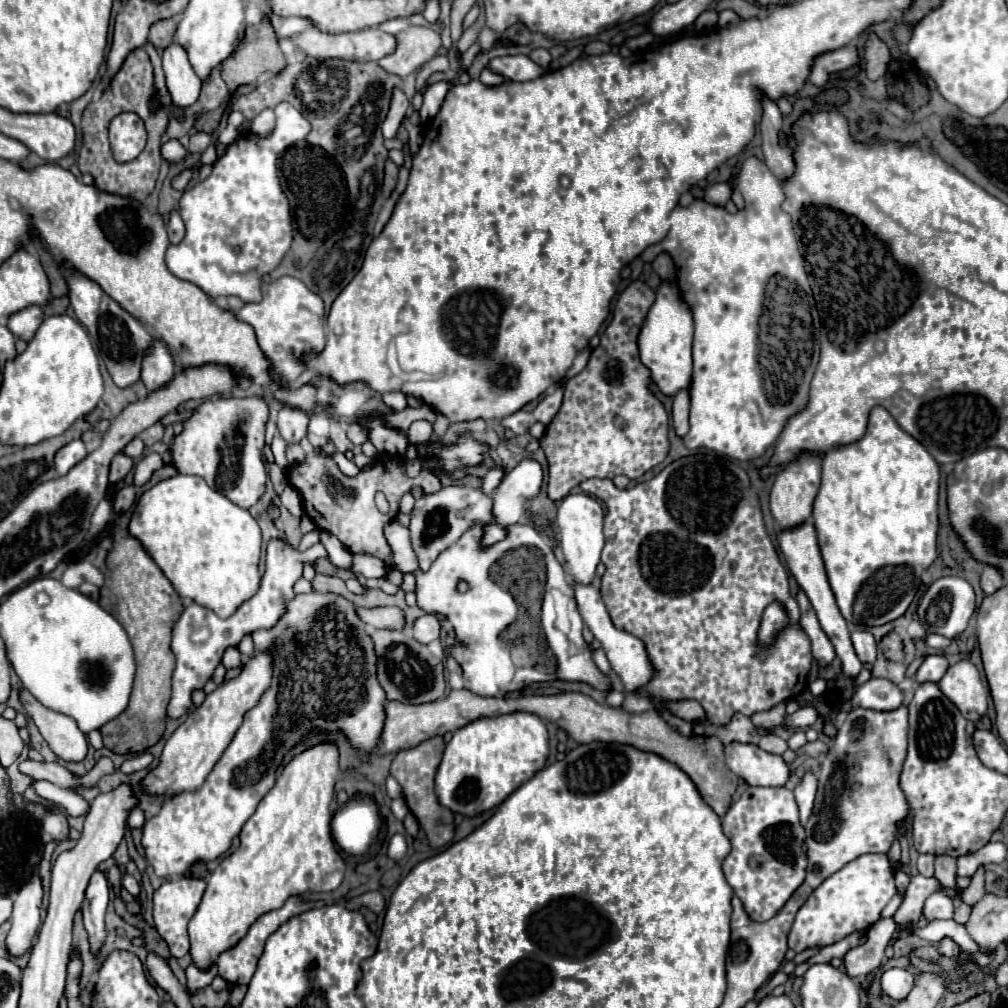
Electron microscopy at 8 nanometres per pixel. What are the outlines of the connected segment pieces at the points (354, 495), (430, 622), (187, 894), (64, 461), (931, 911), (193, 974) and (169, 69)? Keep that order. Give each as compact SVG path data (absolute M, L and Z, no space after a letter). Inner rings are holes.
M310 450L306 452L306 458L302 462L290 466L288 482L302 494L304 510L320 530L334 534L352 554L372 554L382 558L386 564L390 562L390 548L382 530L390 520L394 520L400 498L414 486L422 488L424 494L434 494L442 488L440 480L428 470L422 470L416 478L408 478L400 460L378 460L372 464L370 470L364 470L362 474L350 478L344 476L334 458L324 454L322 450ZM378 490L382 490L386 494L386 500L390 502L388 514L378 512L374 504L374 494Z
M426 614L426 616L422 616L422 618L416 620L416 624L414 624L414 636L416 636L418 642L428 644L432 640L438 640L438 634L440 634L440 620L438 620L438 616Z
M178 878L178 880L168 880L164 882L156 892L154 892L154 926L158 930L158 934L164 938L164 942L168 944L170 952L174 958L182 958L188 954L190 950L190 942L188 942L188 922L194 916L202 894L204 894L206 882L198 880L198 878Z
M72 440L68 442L66 446L62 446L56 456L54 456L54 464L56 464L56 470L60 476L64 476L70 468L74 468L84 456L88 454L86 446L82 440Z
M938 890L938 892L932 892L932 896L928 896L926 906L924 906L924 916L926 916L928 922L940 920L940 918L950 920L952 918L952 910L954 910L952 908L952 900L942 890Z
M190 964L190 966L186 968L186 978L188 978L188 988L190 988L190 992L208 986L208 984L214 980L216 974L218 974L216 964L210 964L210 968L198 968L196 964Z
M178 44L168 46L162 54L162 68L164 68L166 88L172 98L172 104L178 108L192 106L200 96L202 82L194 74L184 48Z

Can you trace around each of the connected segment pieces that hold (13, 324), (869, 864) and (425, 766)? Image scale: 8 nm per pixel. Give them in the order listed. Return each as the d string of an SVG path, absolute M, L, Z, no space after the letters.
M24 308L22 312L16 312L14 316L8 318L8 328L10 332L24 340L24 342L30 342L30 336L34 336L34 332L38 330L38 324L42 324L44 320L44 312L42 308Z
M862 854L848 862L842 870L826 878L798 910L788 936L788 948L802 952L806 948L822 948L834 944L854 932L868 930L894 896L894 868L886 854Z
M436 736L436 738L430 738L422 744L418 744L416 748L398 752L392 762L392 768L390 768L390 774L404 788L404 798L406 798L412 814L416 816L420 828L426 832L432 848L442 848L444 844L450 844L454 838L454 812L450 812L446 806L442 806L434 792L434 778L438 772L438 764L442 760L442 752L444 752L444 740L442 740L442 736Z

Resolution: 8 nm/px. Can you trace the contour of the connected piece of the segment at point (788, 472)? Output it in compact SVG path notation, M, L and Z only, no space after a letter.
M802 454L798 460L790 462L776 474L770 492L770 512L782 530L792 530L812 516L812 504L820 488L820 462L822 460L814 454Z

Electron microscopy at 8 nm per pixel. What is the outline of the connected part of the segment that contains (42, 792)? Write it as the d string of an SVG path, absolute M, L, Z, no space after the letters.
M46 780L34 782L34 790L38 796L46 798L48 802L64 808L70 816L86 816L90 812L90 804L80 794L76 794L72 790L64 790L64 788L50 784Z

